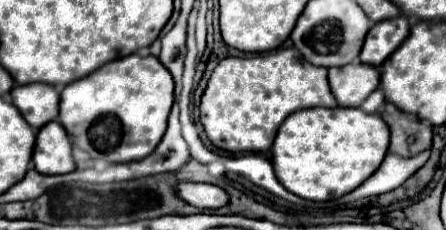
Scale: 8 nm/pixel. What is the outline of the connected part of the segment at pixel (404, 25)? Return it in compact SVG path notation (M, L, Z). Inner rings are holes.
M397 16L391 20L377 22L363 44L363 50L359 54L363 64L381 66L409 36L409 20L407 16Z

